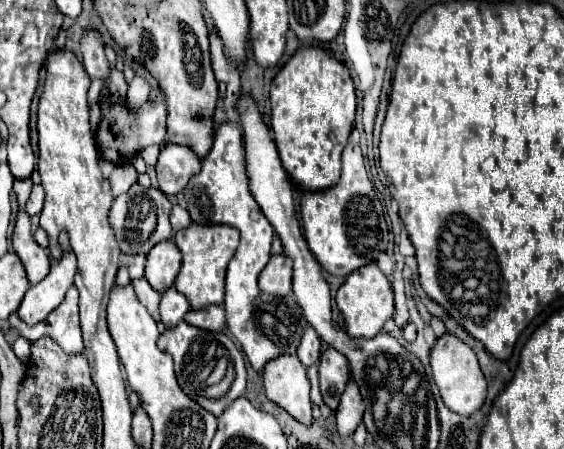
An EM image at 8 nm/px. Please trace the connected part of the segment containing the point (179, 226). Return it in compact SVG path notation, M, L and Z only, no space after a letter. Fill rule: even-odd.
M174 206L172 208L172 212L170 212L170 224L172 224L172 230L174 232L184 230L190 222L192 220L190 220L190 214L188 214L186 208L182 208L182 206Z

